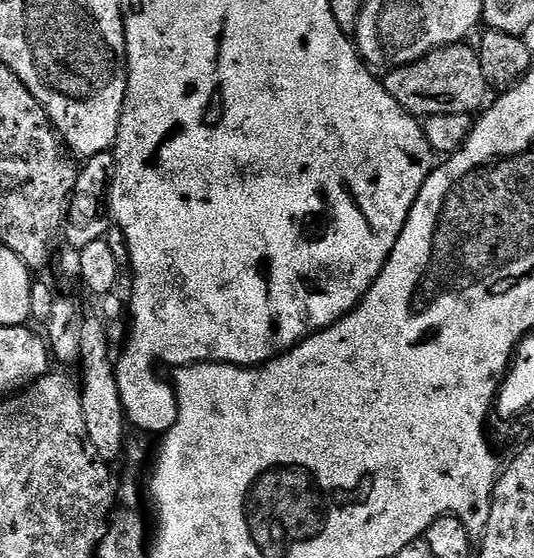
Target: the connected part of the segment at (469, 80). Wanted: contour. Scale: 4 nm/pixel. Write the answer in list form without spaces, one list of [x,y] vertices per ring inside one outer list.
[[[470,44],[441,46],[439,50],[425,54],[423,58],[407,66],[397,66],[395,70],[385,75],[384,85],[386,91],[409,114],[413,114],[419,120],[437,114],[473,115],[483,109],[488,93],[484,68],[480,68],[478,51],[473,45],[470,47]]]

